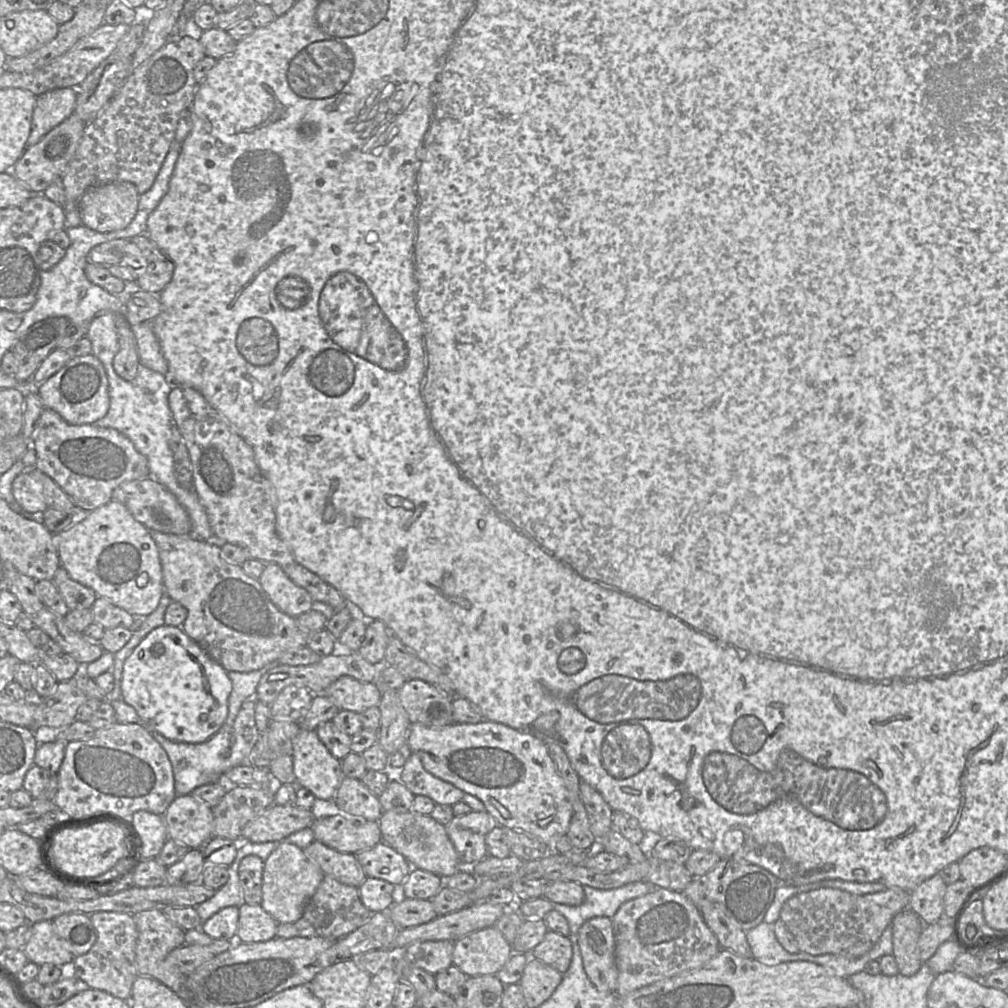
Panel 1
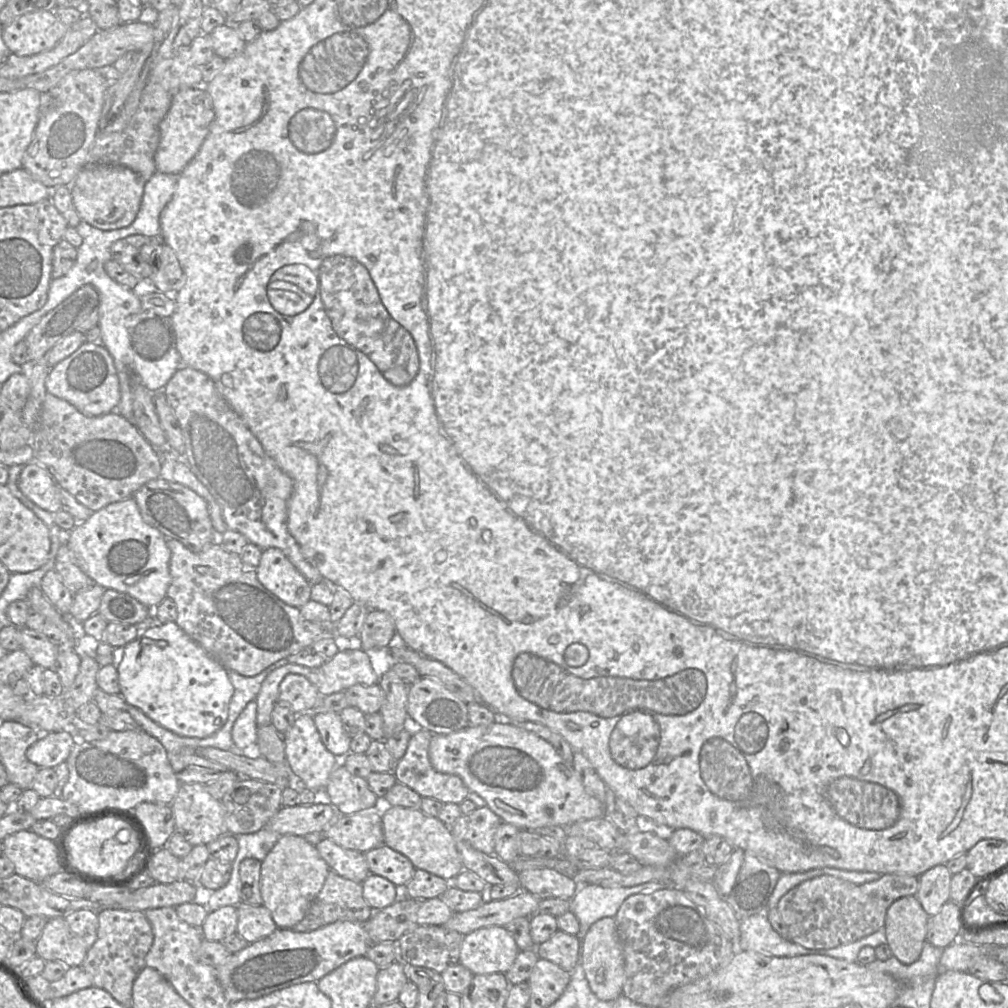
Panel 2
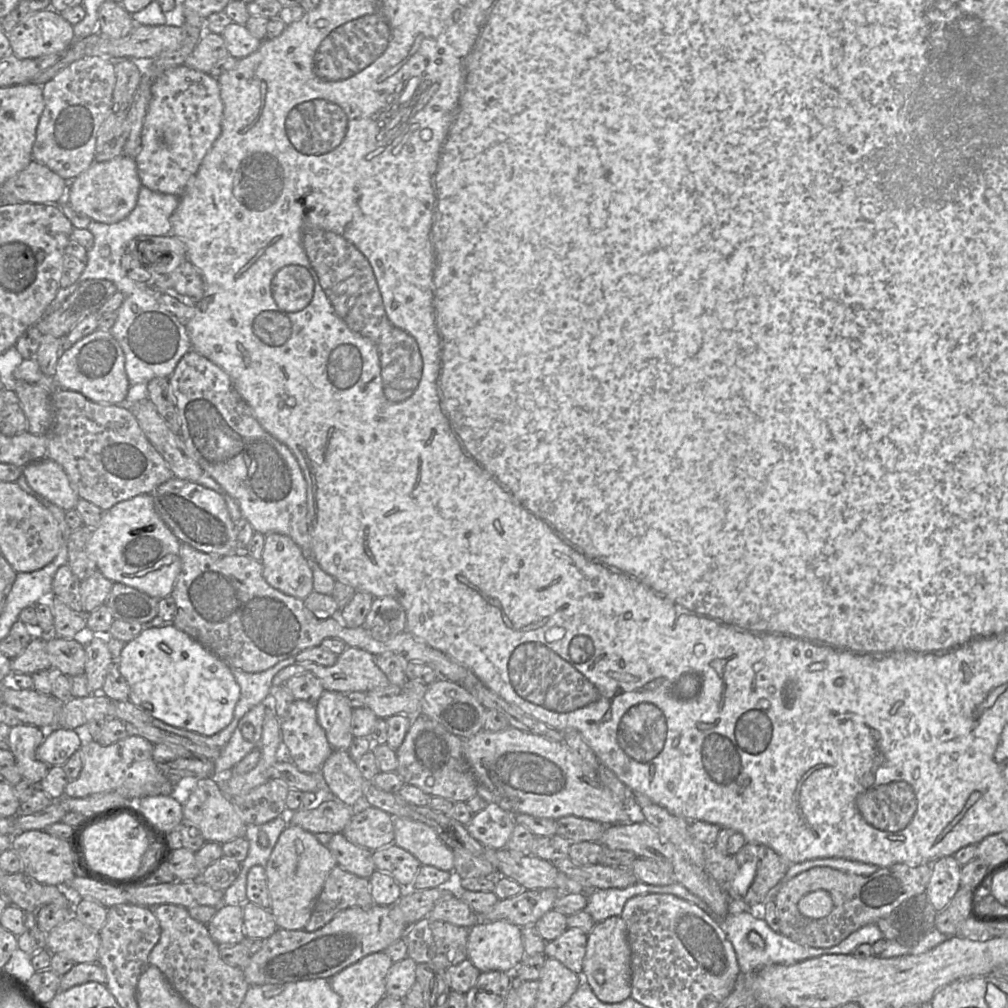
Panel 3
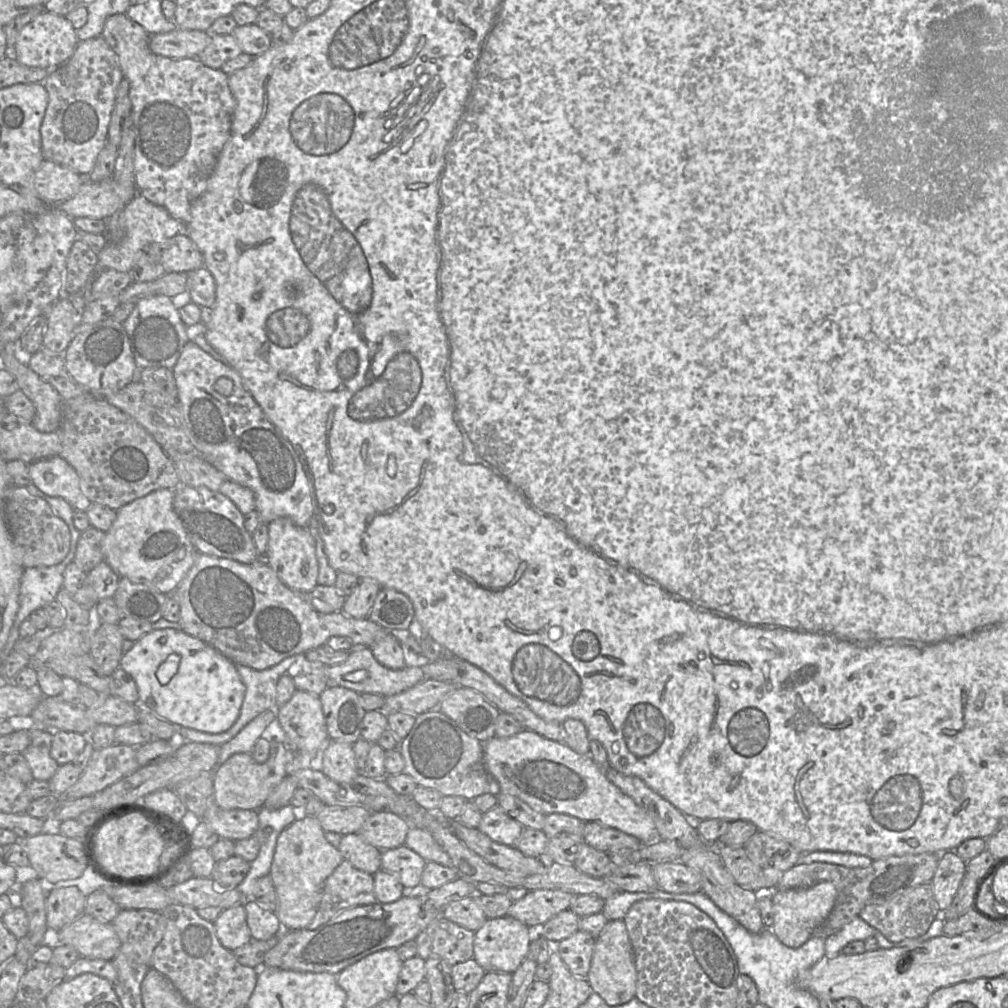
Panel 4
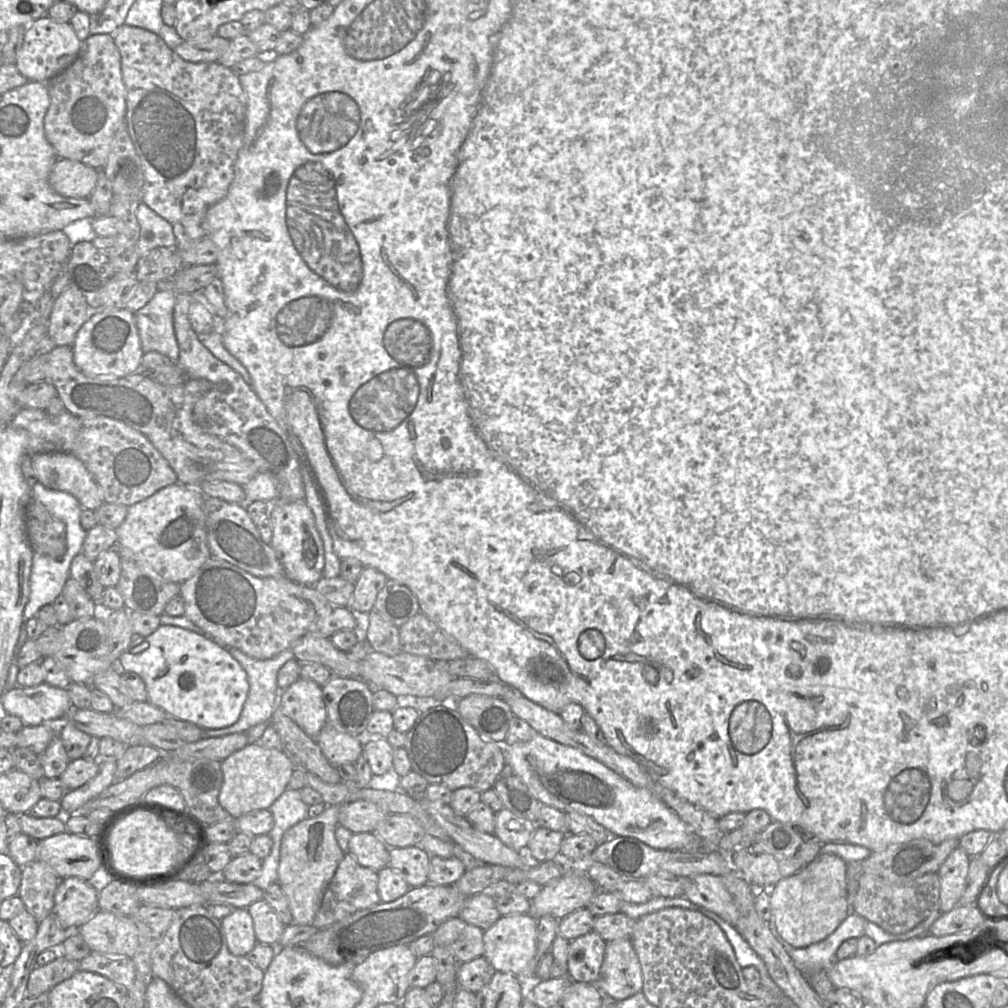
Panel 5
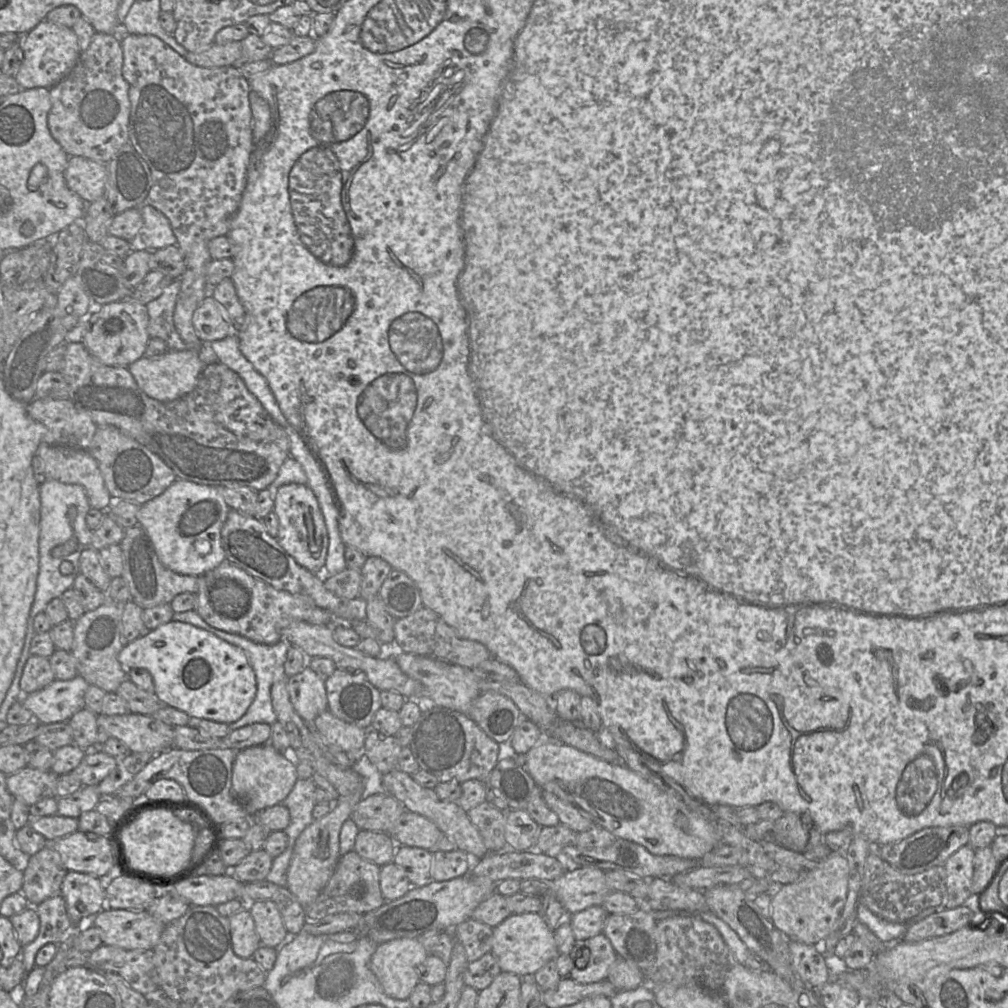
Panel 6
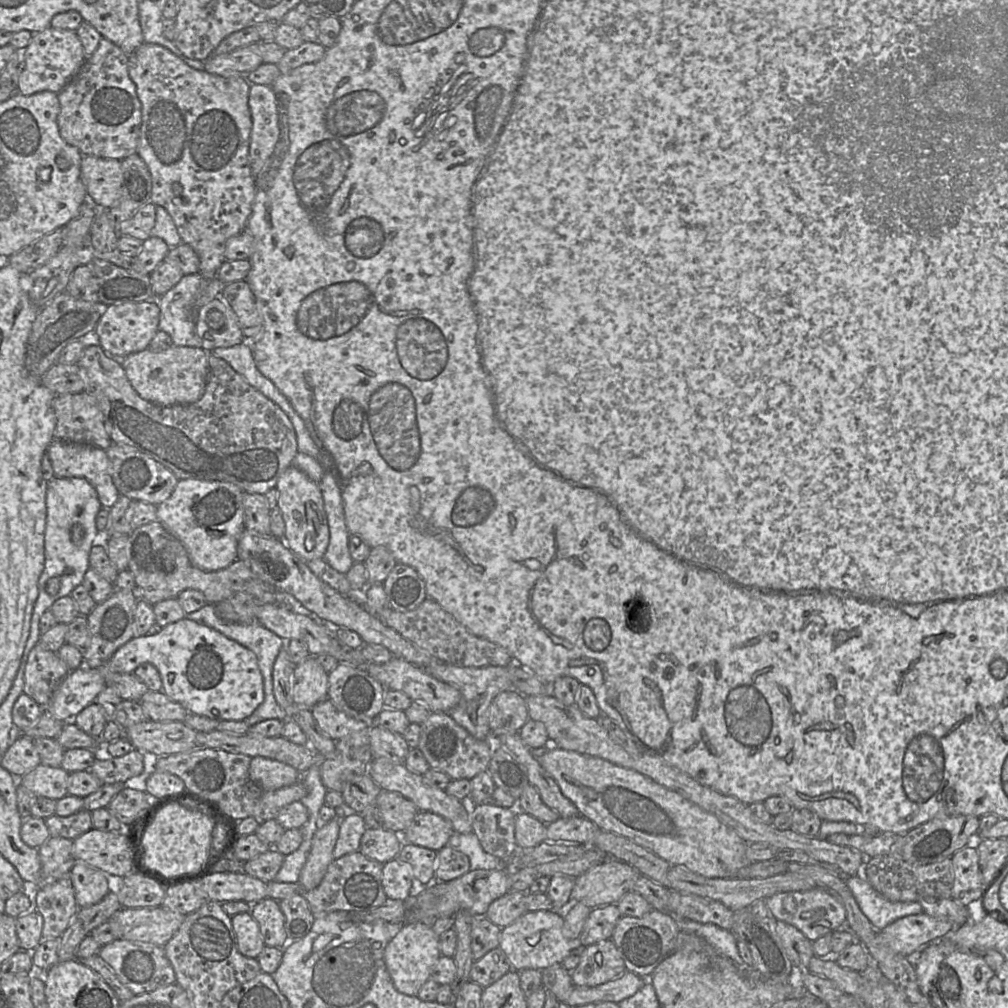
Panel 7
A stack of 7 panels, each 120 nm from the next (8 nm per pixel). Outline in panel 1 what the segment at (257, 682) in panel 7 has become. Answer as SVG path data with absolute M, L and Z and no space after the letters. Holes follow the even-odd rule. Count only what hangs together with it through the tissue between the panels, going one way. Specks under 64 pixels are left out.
M162 625L148 633L125 660L120 689L122 700L136 710L144 726L173 741L202 743L213 736L227 718L232 682L227 671L190 639L181 627Z

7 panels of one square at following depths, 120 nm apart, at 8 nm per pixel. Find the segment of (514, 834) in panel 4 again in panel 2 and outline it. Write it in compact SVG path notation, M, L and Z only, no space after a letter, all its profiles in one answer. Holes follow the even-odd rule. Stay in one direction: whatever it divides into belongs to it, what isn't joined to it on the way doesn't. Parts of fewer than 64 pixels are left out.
M488 806L478 808L468 815L462 815L449 827L455 841L465 841L473 848L494 854L494 836L502 819Z

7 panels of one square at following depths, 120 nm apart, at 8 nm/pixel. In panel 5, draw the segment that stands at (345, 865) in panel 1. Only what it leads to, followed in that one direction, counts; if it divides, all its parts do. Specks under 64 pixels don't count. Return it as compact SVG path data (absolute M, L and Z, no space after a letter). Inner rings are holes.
M356 833L348 843L348 852L363 867L378 872L389 866L389 847L373 833Z

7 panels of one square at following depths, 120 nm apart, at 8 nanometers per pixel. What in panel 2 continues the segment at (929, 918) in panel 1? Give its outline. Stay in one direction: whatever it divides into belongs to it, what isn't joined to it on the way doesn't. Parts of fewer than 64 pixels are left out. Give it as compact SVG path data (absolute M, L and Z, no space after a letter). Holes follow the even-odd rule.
M946 864L936 865L919 876L919 887L915 894L929 916L936 915L950 900L952 874Z

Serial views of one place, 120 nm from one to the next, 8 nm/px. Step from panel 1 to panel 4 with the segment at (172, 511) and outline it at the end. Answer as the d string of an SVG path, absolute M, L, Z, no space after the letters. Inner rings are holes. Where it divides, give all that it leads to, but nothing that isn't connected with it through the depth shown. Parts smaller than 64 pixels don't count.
M178 484L174 488L173 508L198 552L242 563L252 563L262 558L255 547L252 535L244 527L244 515L219 491Z

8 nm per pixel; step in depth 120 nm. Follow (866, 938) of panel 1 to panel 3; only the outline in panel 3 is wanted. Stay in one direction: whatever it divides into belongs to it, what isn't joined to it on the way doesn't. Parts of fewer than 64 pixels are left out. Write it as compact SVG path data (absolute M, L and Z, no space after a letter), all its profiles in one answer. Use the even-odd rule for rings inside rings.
M897 863L879 867L870 875L850 874L825 866L805 870L786 882L775 896L780 933L803 946L836 946L861 927L876 924L878 920L886 918L907 899L926 892L932 874L931 865L911 866ZM816 890L827 891L833 901L830 914L819 919L806 917L798 909L799 900Z

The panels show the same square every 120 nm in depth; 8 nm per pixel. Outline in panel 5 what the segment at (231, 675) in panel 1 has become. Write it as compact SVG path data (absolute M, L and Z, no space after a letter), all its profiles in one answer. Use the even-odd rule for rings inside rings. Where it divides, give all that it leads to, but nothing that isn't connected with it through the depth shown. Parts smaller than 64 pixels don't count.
M226 648L231 656L236 659L246 671L249 682L249 692L237 722L225 728L206 729L204 730L204 737L220 737L233 733L246 733L250 728L257 724L270 721L279 701L280 690L277 679L278 672L288 660L295 658L294 653L290 649L282 651L273 658L259 660L246 655L237 648Z

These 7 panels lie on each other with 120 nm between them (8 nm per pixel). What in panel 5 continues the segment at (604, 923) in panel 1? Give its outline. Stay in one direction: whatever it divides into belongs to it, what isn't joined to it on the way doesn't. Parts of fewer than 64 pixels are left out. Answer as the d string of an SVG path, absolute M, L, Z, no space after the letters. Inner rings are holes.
M631 939L607 943L596 986L616 1000L624 1000L642 991L641 965Z

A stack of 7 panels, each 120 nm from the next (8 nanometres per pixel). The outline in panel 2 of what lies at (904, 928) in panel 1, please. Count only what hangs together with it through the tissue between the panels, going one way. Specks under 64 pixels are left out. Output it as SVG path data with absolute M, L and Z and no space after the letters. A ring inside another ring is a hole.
M915 895L901 897L888 908L884 924L887 944L901 963L910 965L919 959L929 917Z

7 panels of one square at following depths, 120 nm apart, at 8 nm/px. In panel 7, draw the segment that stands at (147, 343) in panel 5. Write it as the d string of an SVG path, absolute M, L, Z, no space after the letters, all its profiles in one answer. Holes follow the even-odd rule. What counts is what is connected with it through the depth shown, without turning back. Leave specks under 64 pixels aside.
M200 273L184 275L180 281L160 297L156 297L160 308L158 330L171 337L176 346L202 348L202 341L196 331L198 310L205 303L220 297L223 286L219 279L205 279Z

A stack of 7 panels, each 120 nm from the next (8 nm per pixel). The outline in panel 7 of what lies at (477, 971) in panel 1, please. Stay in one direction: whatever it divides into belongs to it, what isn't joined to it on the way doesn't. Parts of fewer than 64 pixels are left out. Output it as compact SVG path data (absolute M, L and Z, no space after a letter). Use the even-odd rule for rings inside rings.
M538 910L526 912L510 925L502 928L499 947L506 954L511 967L515 971L523 969L543 970L552 965L562 965L570 951L578 945L578 941L564 936L563 913L554 910Z

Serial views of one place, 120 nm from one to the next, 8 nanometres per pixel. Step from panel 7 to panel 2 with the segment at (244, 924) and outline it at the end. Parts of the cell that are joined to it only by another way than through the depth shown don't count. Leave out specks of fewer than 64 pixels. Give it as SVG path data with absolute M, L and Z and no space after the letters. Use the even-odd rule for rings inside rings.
M224 906L209 912L200 928L204 940L223 942L229 936L237 934L237 906Z

